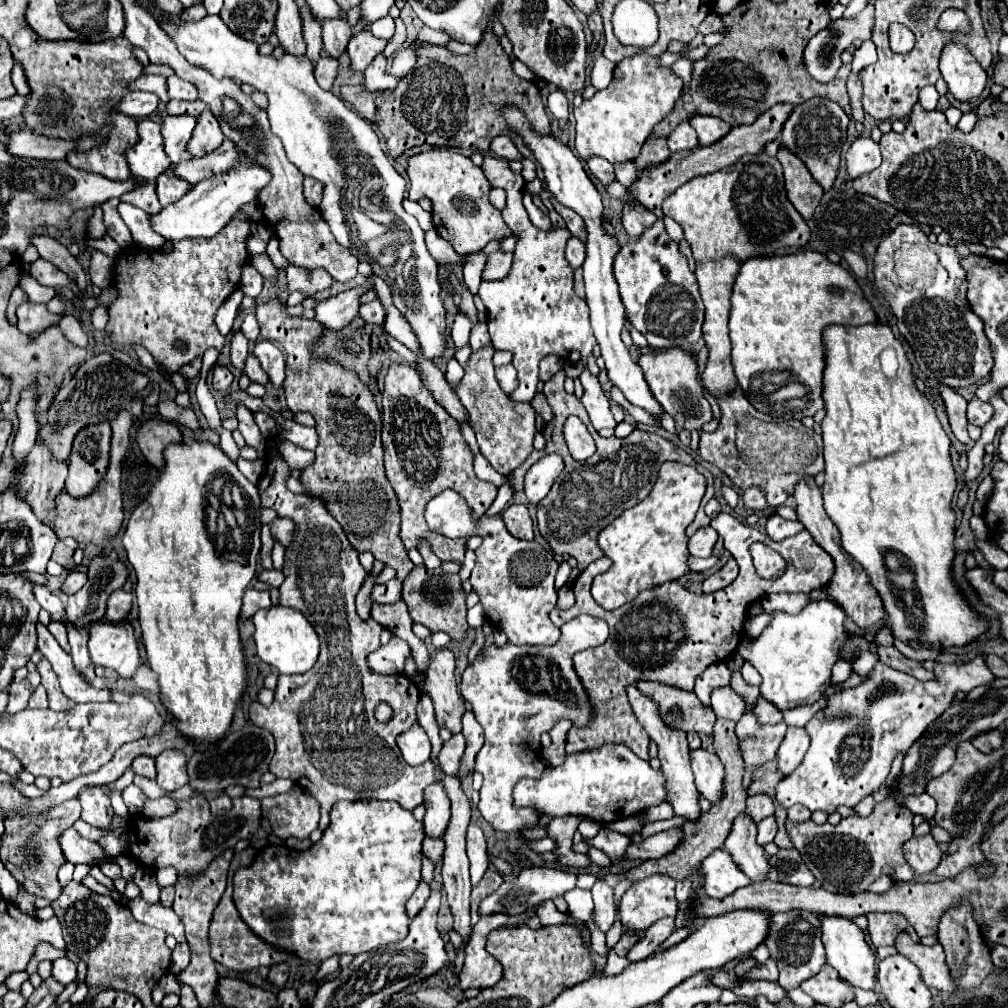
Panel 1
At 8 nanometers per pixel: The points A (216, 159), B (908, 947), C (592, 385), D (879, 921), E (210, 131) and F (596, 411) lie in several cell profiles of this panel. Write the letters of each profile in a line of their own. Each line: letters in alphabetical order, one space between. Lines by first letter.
A
B
C F
D
E

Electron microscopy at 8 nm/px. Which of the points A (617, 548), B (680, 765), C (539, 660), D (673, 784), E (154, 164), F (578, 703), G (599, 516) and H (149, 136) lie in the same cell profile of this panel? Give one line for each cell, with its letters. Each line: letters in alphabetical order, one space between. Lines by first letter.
A
B D
C F
E H
G

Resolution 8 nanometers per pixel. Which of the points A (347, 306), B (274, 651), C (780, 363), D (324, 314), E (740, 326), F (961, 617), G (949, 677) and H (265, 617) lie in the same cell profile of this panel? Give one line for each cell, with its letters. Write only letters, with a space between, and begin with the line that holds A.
A D
B H
C E
F
G

